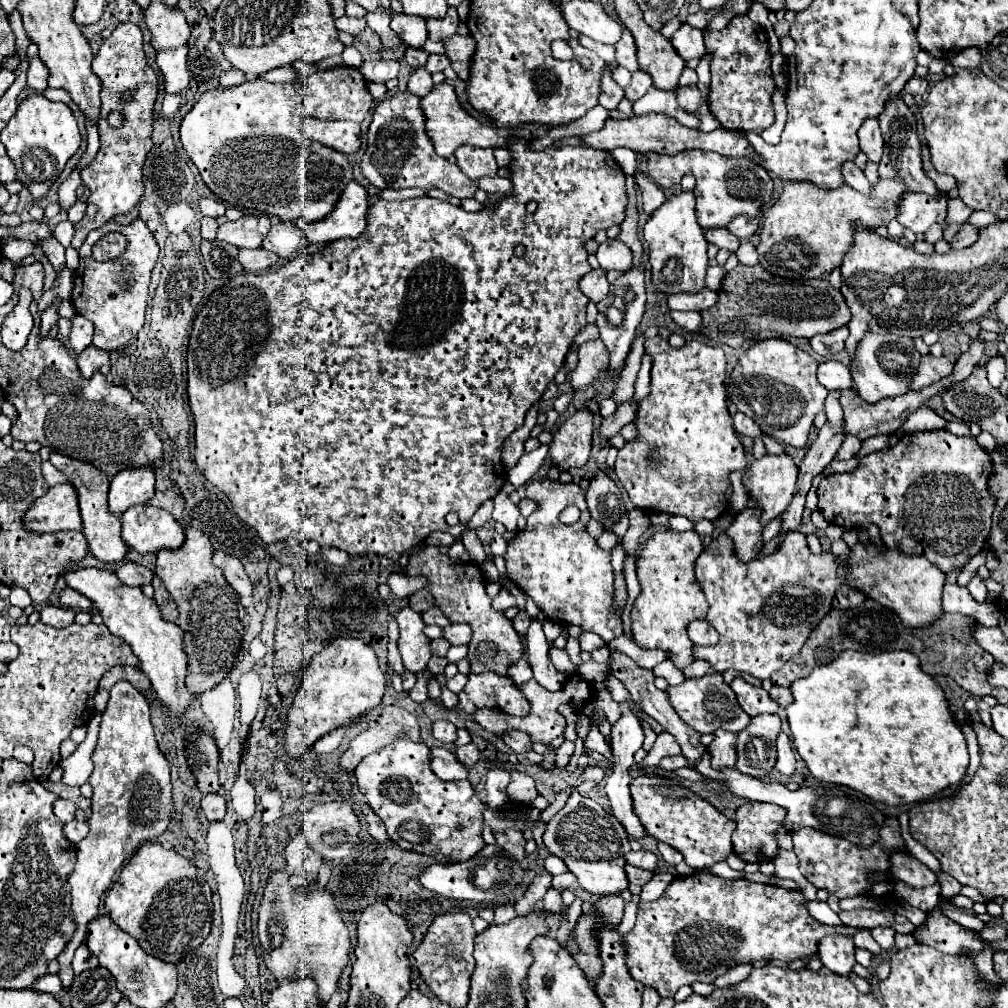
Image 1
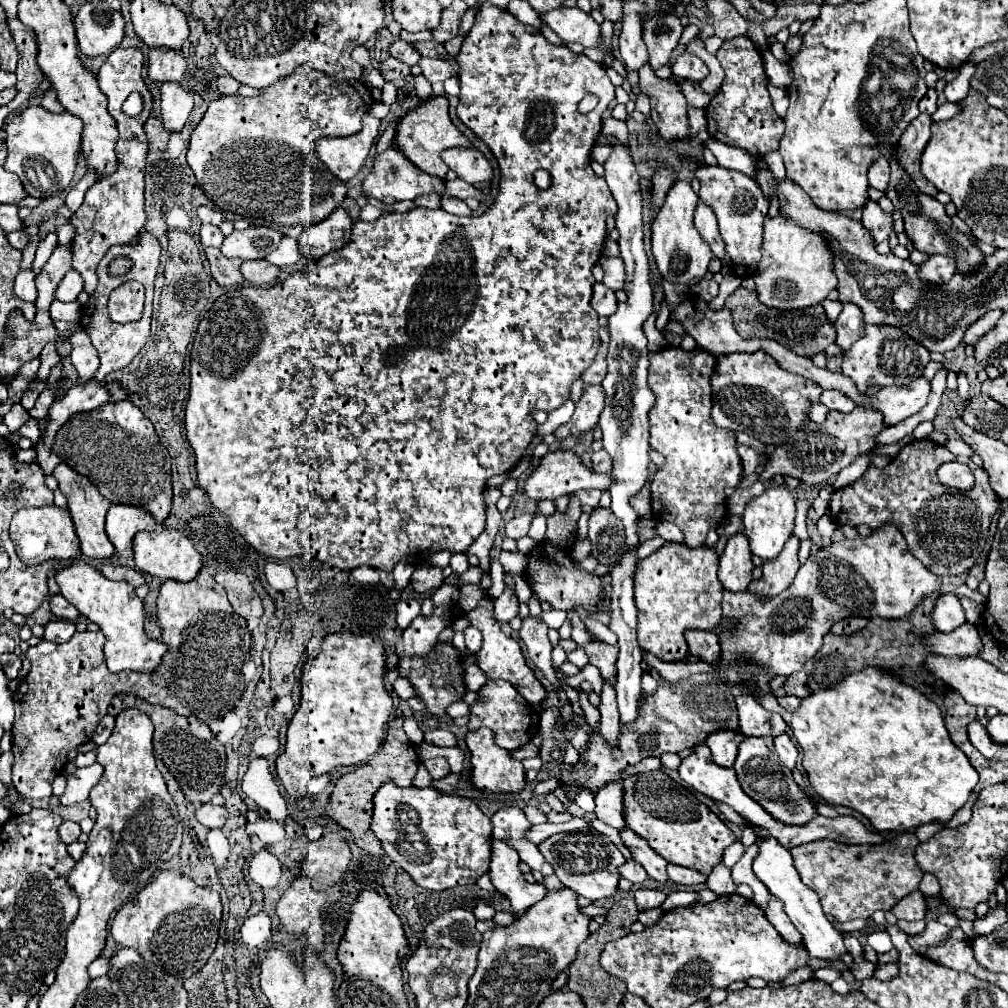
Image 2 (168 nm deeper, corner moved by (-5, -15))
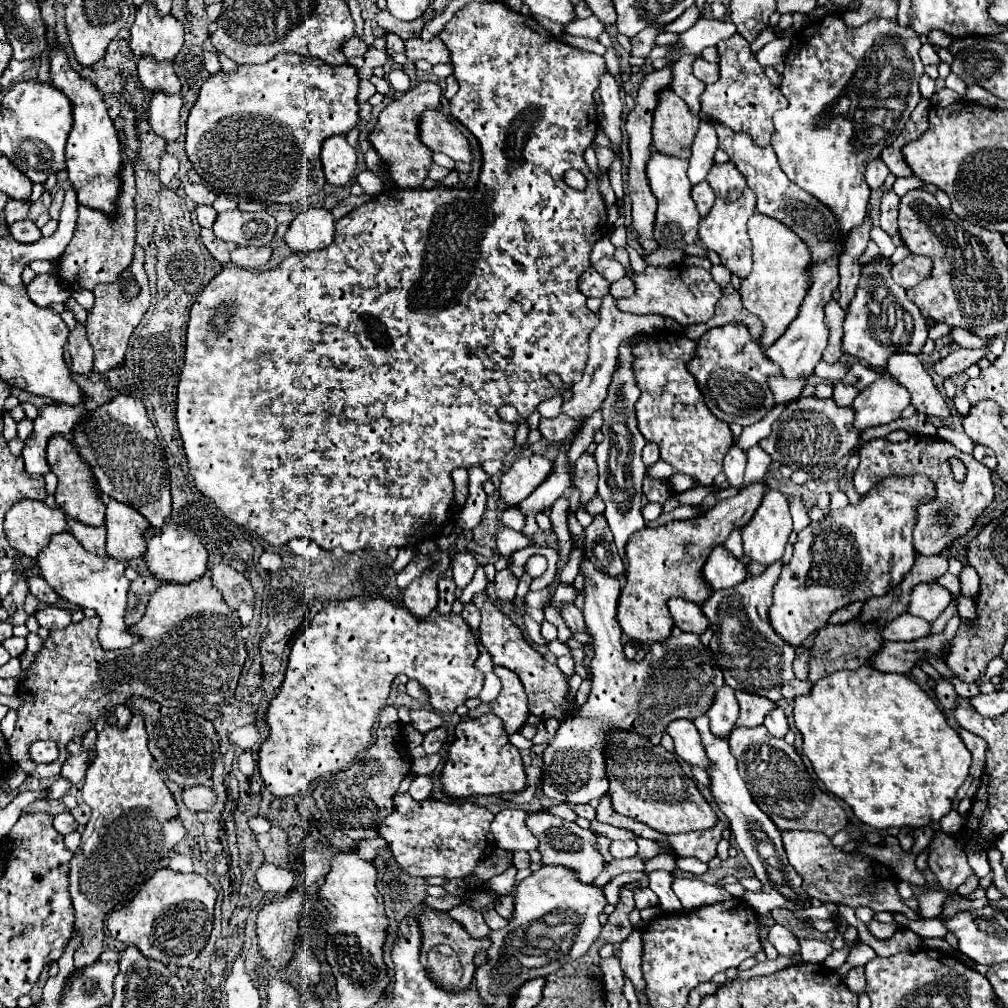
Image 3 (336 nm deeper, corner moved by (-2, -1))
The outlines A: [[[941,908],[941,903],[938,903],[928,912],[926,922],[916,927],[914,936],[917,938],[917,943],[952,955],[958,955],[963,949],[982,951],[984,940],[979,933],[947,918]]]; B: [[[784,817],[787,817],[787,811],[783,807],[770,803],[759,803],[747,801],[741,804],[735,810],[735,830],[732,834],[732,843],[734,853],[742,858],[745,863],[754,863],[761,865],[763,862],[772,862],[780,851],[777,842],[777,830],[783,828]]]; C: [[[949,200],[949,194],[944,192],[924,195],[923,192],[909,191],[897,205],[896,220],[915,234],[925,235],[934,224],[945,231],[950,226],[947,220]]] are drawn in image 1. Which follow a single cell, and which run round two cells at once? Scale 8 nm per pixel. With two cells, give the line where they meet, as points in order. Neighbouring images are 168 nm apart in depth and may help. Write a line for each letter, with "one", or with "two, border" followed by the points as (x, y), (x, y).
A: one
B: one
C: one

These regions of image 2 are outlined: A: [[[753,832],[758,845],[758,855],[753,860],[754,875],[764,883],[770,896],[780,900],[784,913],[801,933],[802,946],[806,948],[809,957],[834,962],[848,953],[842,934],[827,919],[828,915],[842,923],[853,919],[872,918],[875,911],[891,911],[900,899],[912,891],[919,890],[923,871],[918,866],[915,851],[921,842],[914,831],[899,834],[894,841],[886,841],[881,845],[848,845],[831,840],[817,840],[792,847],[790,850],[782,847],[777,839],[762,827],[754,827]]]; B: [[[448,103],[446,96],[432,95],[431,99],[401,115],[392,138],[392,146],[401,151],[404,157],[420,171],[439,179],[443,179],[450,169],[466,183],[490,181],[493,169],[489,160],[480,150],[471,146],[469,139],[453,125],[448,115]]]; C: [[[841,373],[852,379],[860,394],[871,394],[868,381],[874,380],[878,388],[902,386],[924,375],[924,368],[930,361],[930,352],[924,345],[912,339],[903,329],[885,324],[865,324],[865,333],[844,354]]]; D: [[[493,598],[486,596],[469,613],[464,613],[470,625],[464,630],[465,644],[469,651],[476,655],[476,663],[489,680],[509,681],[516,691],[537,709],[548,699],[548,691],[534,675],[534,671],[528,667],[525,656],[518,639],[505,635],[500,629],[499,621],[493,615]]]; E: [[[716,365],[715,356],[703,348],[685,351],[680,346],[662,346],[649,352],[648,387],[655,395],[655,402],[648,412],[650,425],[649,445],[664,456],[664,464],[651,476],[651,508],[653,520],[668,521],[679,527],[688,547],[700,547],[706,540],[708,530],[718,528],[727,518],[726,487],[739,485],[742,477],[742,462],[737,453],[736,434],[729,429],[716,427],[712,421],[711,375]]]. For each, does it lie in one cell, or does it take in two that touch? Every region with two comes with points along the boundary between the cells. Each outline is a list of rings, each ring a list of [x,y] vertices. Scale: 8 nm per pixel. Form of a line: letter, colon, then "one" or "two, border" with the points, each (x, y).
A: two, border (790, 850), (793, 866), (800, 879), (817, 895), (819, 905), (826, 916)
B: two, border (470, 146), (455, 145), (448, 147), (440, 155), (440, 158), (449, 168)
C: one
D: two, border (470, 624), (475, 626), (482, 636), (481, 645), (476, 654)
E: one

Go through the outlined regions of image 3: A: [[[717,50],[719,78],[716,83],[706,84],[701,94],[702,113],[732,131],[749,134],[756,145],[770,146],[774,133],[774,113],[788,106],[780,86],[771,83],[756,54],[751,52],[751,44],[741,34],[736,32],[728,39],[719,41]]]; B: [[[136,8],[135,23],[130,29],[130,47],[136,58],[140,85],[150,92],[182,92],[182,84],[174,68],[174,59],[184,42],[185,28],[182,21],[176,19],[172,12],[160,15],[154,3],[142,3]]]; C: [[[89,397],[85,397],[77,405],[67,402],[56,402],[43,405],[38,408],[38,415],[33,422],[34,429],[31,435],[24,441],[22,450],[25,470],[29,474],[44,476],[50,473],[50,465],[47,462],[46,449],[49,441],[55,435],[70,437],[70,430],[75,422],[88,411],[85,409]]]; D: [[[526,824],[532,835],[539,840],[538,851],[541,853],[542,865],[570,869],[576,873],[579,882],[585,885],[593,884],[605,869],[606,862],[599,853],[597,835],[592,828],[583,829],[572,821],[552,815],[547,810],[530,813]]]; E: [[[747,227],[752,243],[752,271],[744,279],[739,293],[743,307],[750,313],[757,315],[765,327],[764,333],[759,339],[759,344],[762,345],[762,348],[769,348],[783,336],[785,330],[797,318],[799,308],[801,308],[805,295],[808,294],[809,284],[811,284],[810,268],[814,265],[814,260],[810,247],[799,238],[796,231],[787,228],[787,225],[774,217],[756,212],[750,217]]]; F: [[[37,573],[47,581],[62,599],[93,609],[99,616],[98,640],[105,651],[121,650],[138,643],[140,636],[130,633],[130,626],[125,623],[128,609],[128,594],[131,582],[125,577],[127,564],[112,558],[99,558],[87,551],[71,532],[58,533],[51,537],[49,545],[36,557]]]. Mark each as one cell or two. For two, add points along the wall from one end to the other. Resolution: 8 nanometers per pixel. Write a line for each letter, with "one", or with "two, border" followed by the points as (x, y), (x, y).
A: one
B: two, border (136, 58), (142, 54), (151, 54), (157, 60), (170, 60), (173, 62)
C: one
D: one
E: one
F: one

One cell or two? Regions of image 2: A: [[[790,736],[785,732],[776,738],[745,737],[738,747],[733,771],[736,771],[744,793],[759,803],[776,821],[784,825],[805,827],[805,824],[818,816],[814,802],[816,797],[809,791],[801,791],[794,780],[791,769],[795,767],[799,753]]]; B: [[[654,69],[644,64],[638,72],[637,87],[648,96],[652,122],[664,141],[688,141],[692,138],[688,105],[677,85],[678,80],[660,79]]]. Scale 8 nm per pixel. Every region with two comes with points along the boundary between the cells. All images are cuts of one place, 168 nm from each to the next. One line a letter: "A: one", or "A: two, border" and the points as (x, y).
A: two, border (773, 738), (772, 744), (777, 757), (790, 770)
B: one

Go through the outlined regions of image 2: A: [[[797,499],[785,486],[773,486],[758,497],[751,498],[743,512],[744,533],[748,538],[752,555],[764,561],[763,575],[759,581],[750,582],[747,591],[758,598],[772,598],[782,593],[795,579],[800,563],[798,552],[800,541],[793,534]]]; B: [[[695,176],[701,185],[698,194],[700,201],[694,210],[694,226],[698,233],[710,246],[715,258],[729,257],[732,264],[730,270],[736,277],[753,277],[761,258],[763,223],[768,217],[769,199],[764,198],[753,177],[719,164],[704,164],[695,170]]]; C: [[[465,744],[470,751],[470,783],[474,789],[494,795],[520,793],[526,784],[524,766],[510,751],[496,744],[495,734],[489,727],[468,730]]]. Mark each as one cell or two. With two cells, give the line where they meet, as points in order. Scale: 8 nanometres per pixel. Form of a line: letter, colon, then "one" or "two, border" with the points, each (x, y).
A: two, border (793, 534), (773, 559), (764, 562)
B: two, border (700, 201), (707, 204), (715, 214), (719, 235), (726, 254)
C: one

